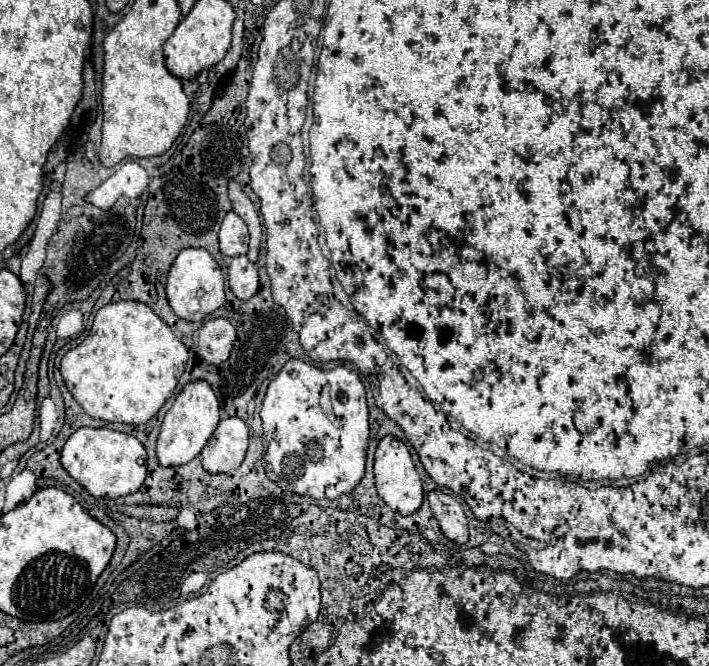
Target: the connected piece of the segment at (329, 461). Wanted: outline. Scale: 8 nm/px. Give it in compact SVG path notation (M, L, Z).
M290 359L280 369L278 377L270 381L266 397L262 401L260 417L264 423L266 475L274 483L278 483L284 493L296 493L314 499L336 499L340 495L348 495L362 481L370 426L366 391L356 371L342 365L324 371L300 359Z

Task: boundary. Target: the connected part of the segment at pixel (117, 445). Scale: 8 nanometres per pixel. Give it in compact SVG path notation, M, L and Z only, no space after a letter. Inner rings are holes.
M80 427L72 433L60 451L60 463L92 497L122 497L140 489L146 479L146 449L144 445L126 433L112 429Z

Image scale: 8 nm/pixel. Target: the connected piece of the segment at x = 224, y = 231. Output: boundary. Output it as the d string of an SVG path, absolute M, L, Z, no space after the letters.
M230 211L224 217L218 239L220 239L220 251L228 257L244 255L248 251L248 227L234 211Z

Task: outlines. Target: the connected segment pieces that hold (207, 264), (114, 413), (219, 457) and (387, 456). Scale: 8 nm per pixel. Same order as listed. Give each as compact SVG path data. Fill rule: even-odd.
M182 249L168 271L166 297L172 311L184 321L202 321L208 313L224 305L224 277L218 263L206 249Z
M118 301L96 313L90 335L62 357L60 373L92 419L140 425L150 421L174 393L186 359L184 343L148 305Z
M238 417L222 419L214 435L202 449L202 467L208 473L230 473L234 471L248 449L248 427Z
M386 435L380 443L378 443L378 449L376 449L376 461L374 461L374 481L376 481L376 491L378 495L386 501L386 505L390 509L394 509L396 513L400 515L410 515L414 511L420 509L422 505L422 499L424 499L424 491L422 491L422 483L420 483L420 477L418 477L418 471L414 467L414 461L412 461L412 455L408 451L408 447L392 437L392 435Z

